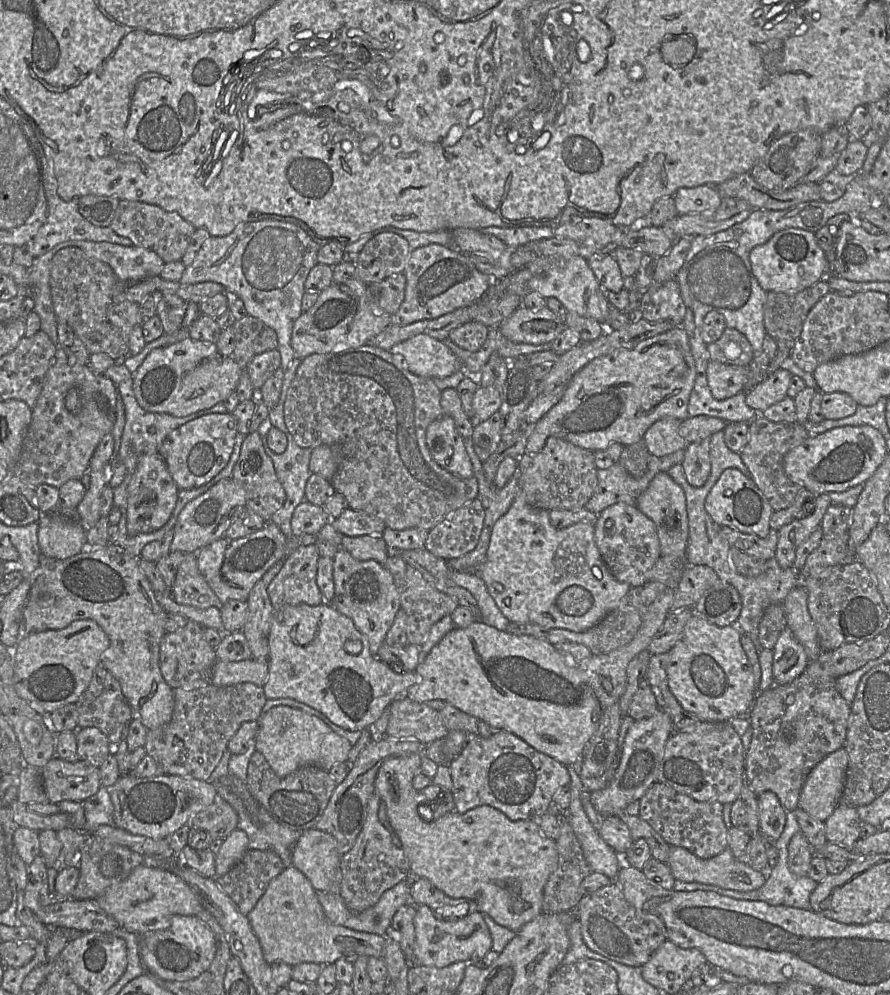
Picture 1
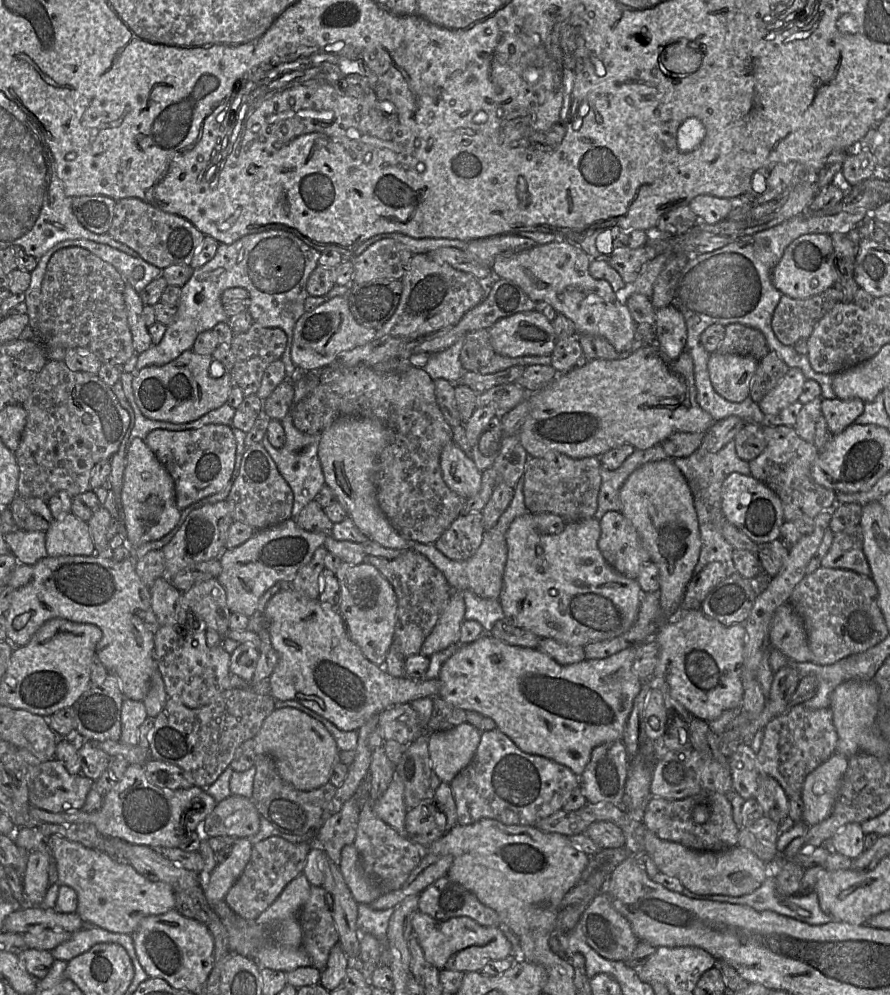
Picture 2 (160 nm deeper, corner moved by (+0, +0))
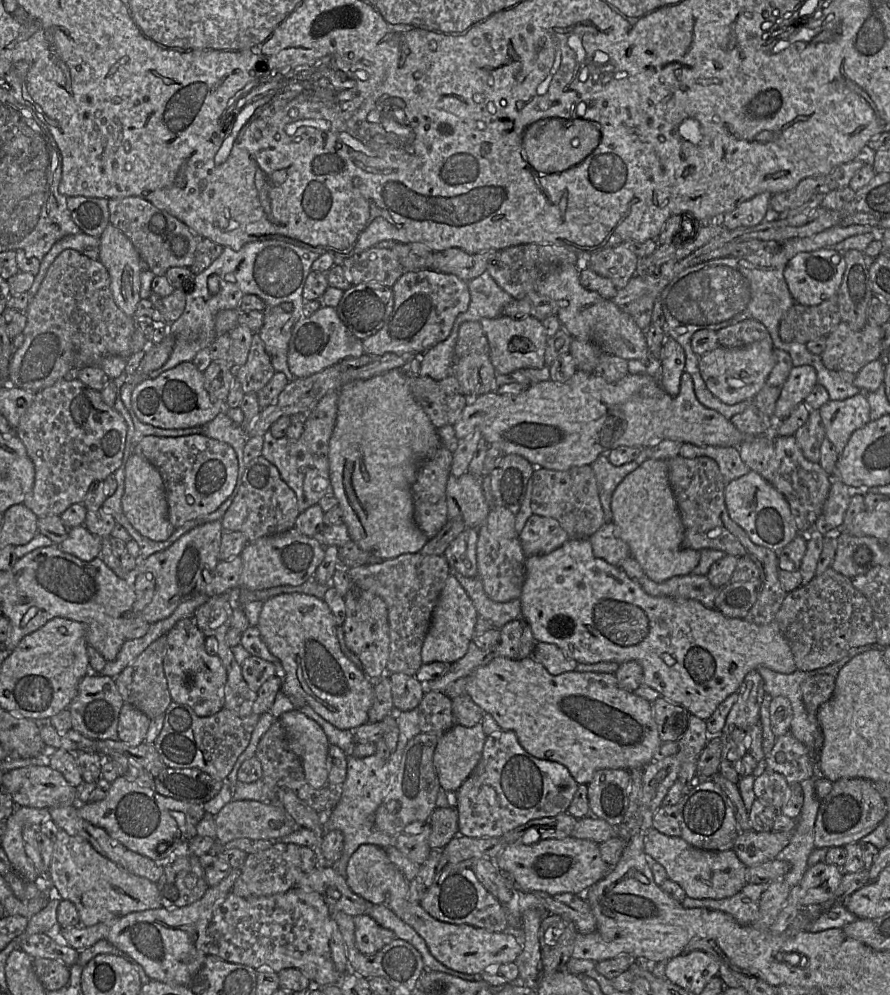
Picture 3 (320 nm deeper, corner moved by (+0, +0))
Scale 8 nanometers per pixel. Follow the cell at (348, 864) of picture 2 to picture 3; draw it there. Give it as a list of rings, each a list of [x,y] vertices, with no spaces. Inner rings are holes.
[[[361,845],[350,857],[345,879],[353,893],[375,905],[392,910],[410,925],[426,942],[429,951],[446,967],[466,974],[481,974],[502,964],[516,962],[523,951],[522,944],[511,934],[492,932],[467,924],[439,921],[428,914],[420,904],[408,900],[410,882],[390,861],[385,850],[375,845]]]

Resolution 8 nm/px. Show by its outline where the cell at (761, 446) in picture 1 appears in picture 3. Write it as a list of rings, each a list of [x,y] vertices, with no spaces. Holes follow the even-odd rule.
[[[794,435],[775,438],[774,455],[760,475],[785,497],[799,533],[807,535],[815,528],[830,491],[830,475],[819,463],[811,462],[804,457]]]

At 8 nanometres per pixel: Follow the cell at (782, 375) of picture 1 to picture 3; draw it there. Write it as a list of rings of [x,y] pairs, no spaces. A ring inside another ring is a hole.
[[[812,366],[793,367],[776,402],[774,420],[787,418],[798,404],[804,402],[816,384],[817,374]]]

